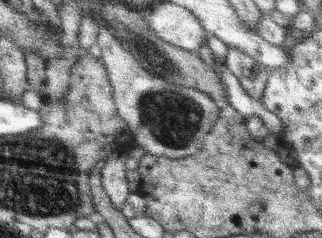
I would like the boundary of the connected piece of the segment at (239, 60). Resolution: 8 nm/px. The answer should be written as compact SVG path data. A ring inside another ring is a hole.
M228 46L225 58L226 67L234 74L244 91L252 99L260 100L267 84L268 68L253 57L246 55L240 48Z

